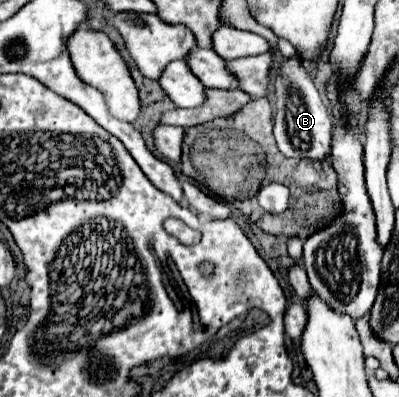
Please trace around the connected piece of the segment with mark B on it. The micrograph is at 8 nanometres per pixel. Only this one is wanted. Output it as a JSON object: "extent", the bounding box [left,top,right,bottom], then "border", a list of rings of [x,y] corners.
{"extent":[274,58,334,160],"border":[[[290,58],[282,64],[280,74],[274,82],[276,88],[276,114],[274,114],[274,138],[278,148],[288,158],[310,158],[322,160],[330,154],[330,138],[332,138],[332,122],[334,116],[322,104],[322,98],[312,84],[312,78],[302,68],[300,60]]]}

